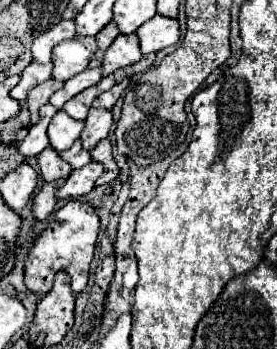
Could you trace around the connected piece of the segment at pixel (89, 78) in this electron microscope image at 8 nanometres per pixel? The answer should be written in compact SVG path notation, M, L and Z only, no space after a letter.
M100 66L82 70L80 74L72 76L70 80L66 80L66 84L64 84L58 92L54 92L54 94L52 94L50 104L52 104L52 106L62 108L62 104L64 104L64 102L68 102L68 100L70 100L72 96L76 96L78 92L82 92L82 90L86 90L86 88L90 88L90 86L98 84L98 80L100 80L100 78L102 78L102 68L100 68Z

